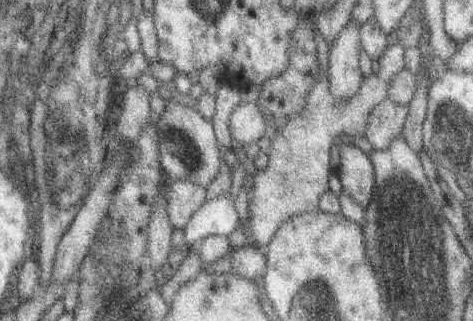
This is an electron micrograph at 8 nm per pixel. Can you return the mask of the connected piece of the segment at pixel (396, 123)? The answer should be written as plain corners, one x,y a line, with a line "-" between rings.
386,97
368,111
363,137
373,150
386,149
392,139
401,137
404,119
406,106

